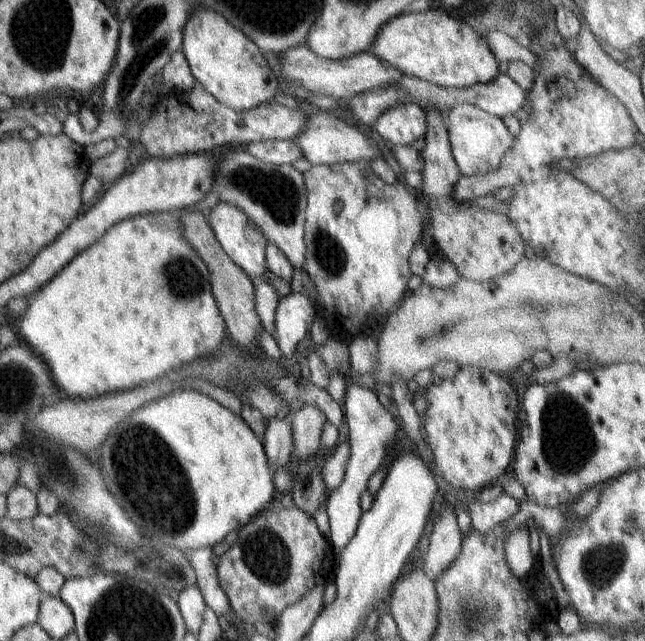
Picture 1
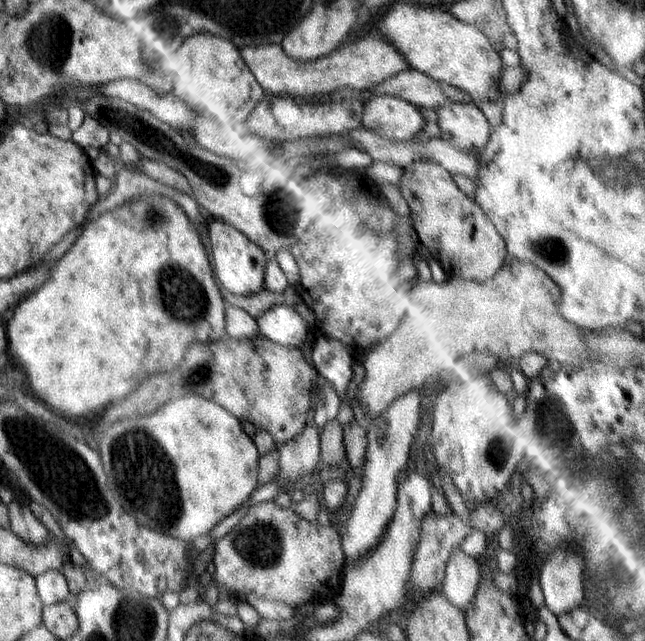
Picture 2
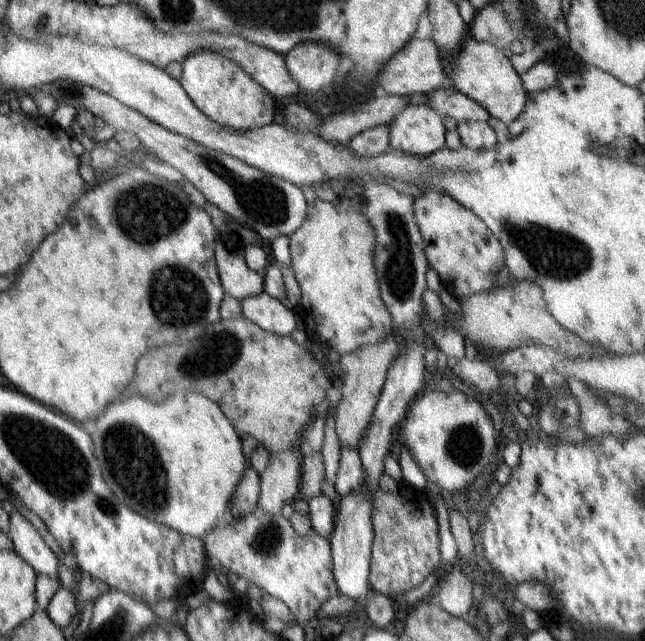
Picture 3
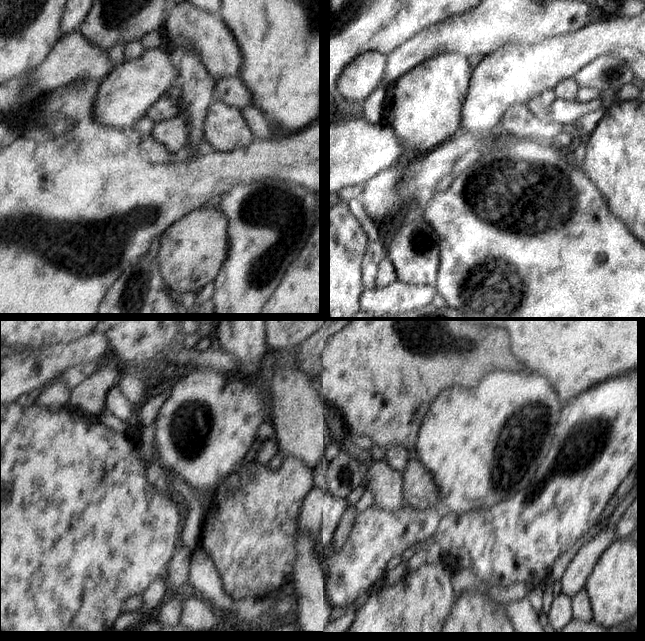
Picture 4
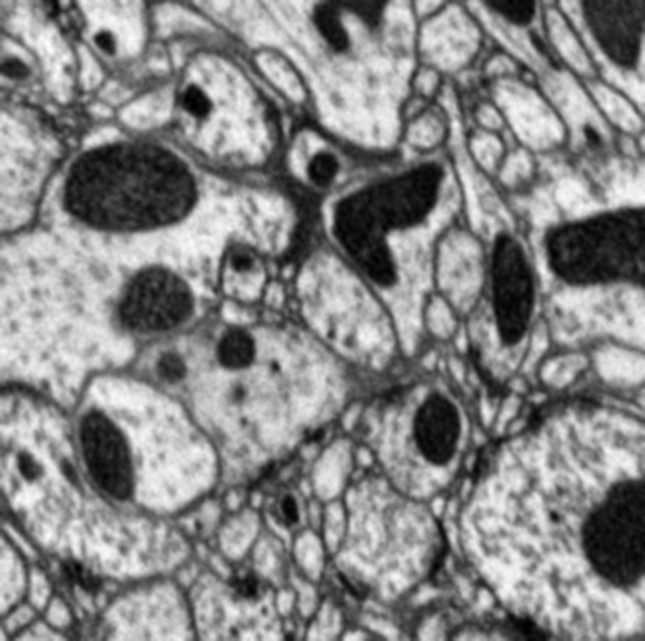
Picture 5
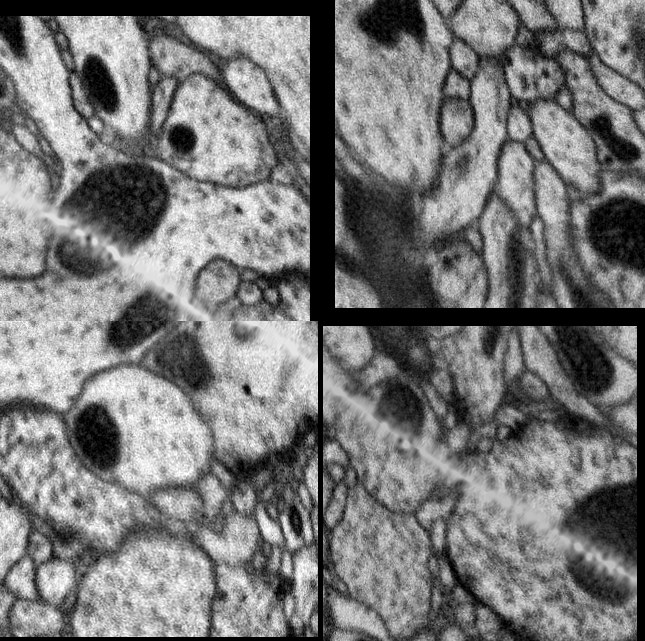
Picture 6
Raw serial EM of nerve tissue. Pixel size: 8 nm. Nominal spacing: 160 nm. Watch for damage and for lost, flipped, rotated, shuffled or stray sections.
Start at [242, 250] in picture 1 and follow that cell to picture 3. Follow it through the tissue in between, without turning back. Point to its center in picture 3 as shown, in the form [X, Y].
[238, 281]

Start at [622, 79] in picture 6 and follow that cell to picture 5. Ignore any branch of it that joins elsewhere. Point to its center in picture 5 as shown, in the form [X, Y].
[563, 39]

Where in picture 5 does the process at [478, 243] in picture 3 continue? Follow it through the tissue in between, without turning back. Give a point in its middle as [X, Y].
[461, 259]

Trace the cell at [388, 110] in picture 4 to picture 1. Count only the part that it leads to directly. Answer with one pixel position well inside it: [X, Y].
[226, 63]

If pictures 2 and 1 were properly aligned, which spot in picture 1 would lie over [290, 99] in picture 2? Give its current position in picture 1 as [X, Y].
[306, 104]

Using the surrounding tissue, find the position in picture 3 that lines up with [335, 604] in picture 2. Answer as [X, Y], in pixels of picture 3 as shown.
[334, 600]

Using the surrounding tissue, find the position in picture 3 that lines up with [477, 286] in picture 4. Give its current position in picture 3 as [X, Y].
[182, 299]

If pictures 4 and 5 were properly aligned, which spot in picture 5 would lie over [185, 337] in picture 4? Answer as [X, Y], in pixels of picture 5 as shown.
[465, 348]

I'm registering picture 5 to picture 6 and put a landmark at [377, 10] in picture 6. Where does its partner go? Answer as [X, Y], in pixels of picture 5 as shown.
[357, 37]

